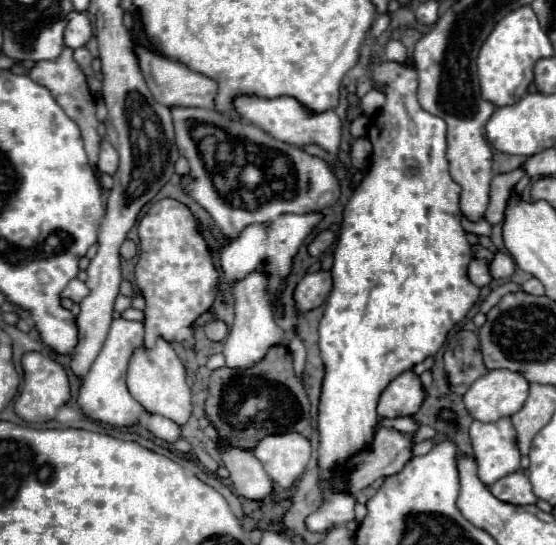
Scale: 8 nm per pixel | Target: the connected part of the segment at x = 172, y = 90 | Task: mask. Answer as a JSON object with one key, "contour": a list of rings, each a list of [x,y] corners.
{"contour":[[[137,45],[135,47],[141,71],[145,75],[145,81],[151,89],[151,93],[155,95],[155,99],[167,107],[175,107],[175,105],[183,105],[183,107],[207,107],[207,109],[215,109],[215,97],[217,97],[217,81],[213,81],[211,77],[205,77],[201,73],[193,73],[187,65],[181,65],[179,61],[161,57],[155,51],[149,51],[147,47]]]}

